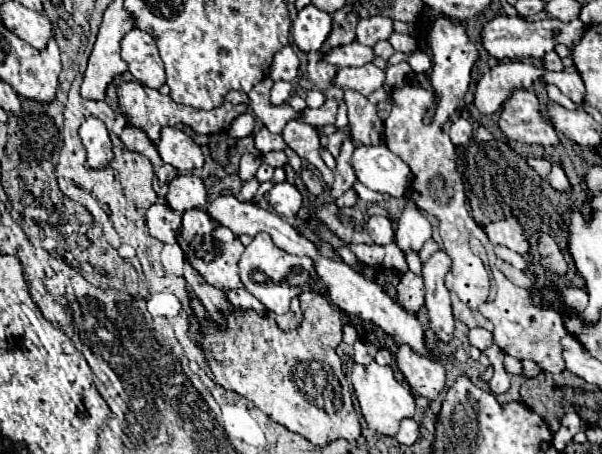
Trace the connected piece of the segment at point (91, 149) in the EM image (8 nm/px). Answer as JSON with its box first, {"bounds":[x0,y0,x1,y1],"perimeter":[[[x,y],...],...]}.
{"bounds":[79,118,111,168],"perimeter":[[[87,118],[79,128],[79,136],[87,148],[87,166],[103,168],[111,160],[111,140],[105,124],[97,118]]]}

